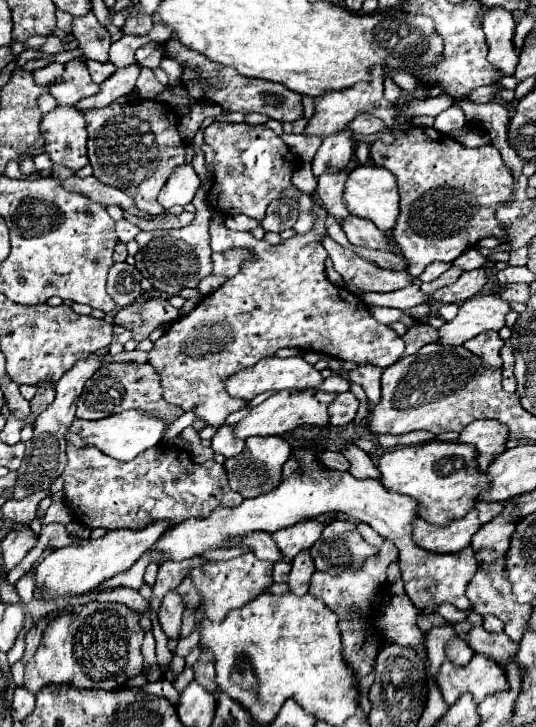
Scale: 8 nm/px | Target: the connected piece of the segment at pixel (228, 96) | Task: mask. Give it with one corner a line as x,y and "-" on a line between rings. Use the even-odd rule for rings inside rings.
171,38
165,46
165,56
175,58
177,62
181,62
183,66
183,76
181,82
185,84
187,92
191,98
195,100
203,100
207,98
209,102
215,102
219,106
223,106
223,110
231,110
231,112
243,112
243,114
265,114
273,120
279,122
297,122
303,118
303,110
301,110
301,100
303,96
299,92
291,92
285,86
279,86
277,82
267,82
267,80
255,80
255,78
247,78
243,74
239,74
235,68
227,68
223,64
211,62
209,58
203,58
201,54
185,48
183,44
179,44
179,40
-
289,98
289,108
287,110
287,100

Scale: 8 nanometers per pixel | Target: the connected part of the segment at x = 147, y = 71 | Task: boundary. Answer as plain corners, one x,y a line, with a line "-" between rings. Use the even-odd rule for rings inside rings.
142,67
142,74
137,79
136,88
142,99
155,100
157,96
164,90
162,85
156,78
153,69

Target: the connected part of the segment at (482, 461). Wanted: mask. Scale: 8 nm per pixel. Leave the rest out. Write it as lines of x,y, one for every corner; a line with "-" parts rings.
475,420
463,428
463,432
459,434
459,442
475,446
479,470
485,472
495,456
505,450
507,426
497,420

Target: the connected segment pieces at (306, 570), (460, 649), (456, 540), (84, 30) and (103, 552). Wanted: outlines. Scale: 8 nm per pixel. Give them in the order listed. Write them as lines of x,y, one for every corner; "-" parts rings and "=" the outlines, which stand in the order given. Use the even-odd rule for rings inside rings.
303,550
301,554
297,554
297,556
293,558
291,566
293,566
293,568
291,568
291,574
289,574
289,580
287,580
289,590
291,590
293,594
303,596
303,594
307,594
309,578
311,578
311,574
315,572
315,566
313,566
311,556
307,554
307,550
=
461,638
449,640
445,652
447,652
447,656
451,656
451,660
453,660
455,664
459,664
459,666
465,666
465,664
471,660
471,656
473,656
473,650
471,650
471,648
467,646
467,642
461,640
=
477,508
469,510
469,514
461,520
449,522
447,526
435,526
425,522
423,518
419,522
415,522
415,544
419,544
421,548
429,550
429,552
457,552
463,550
467,546
471,546
471,538
473,534
479,530
481,522
477,516
=
89,10
85,16
73,20
73,36
79,42
79,50
85,58
97,62
109,62
111,36
107,28
99,24
95,14
=
153,522
151,526
135,532
135,530
113,530
107,532
99,540
85,540
81,544
73,544
67,548
59,548
51,552
37,568
35,568
35,590
41,594
41,602
55,602
65,594
87,594
97,588
103,580
113,578
119,572
129,570
143,552
151,550
159,536
167,530
167,522

